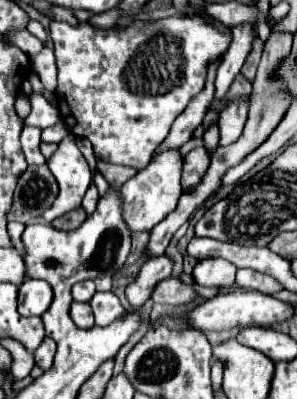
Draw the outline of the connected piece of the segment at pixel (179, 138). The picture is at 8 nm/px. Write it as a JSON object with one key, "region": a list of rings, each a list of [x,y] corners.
{"region":[[[219,62],[209,66],[209,76],[207,76],[207,84],[203,88],[203,92],[199,96],[195,96],[195,100],[185,108],[185,112],[173,122],[169,136],[165,138],[165,142],[161,142],[157,146],[157,152],[153,152],[153,158],[169,148],[181,148],[193,134],[193,130],[203,122],[205,118],[205,110],[209,106],[209,102],[213,100],[213,78],[215,78],[215,68],[219,66]]]}

